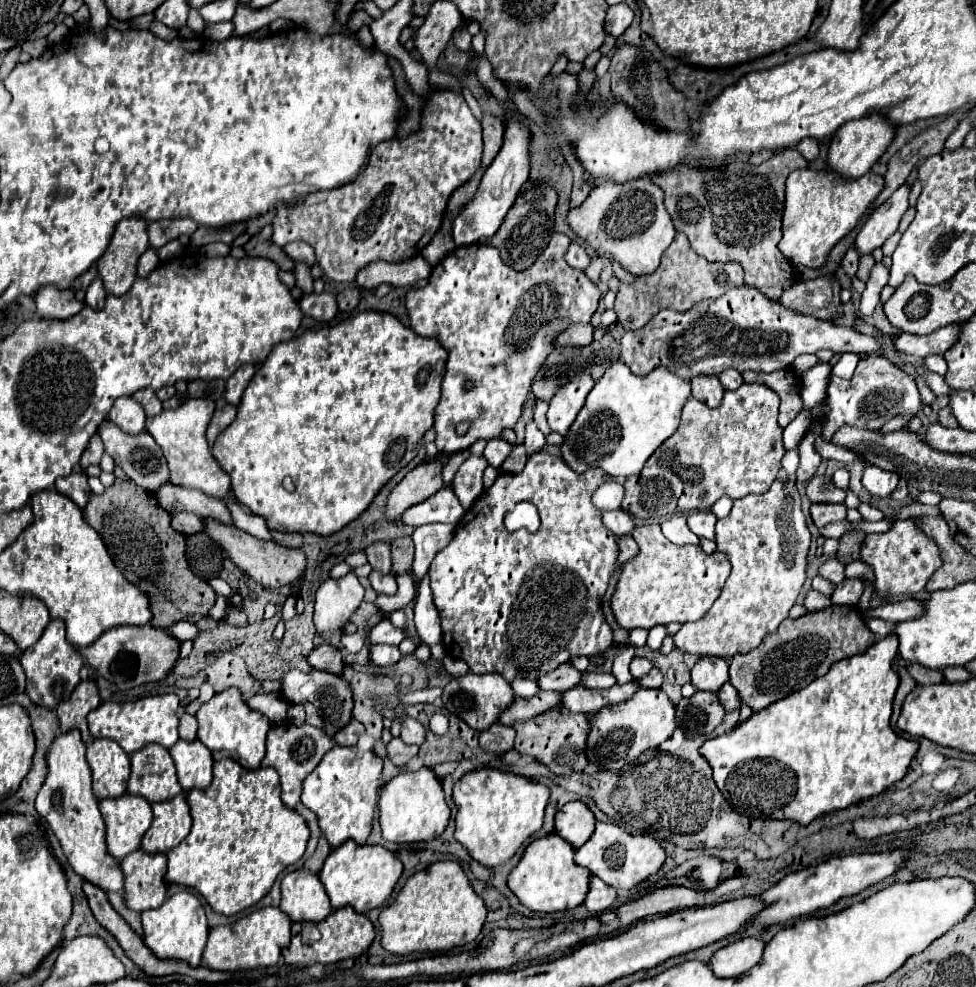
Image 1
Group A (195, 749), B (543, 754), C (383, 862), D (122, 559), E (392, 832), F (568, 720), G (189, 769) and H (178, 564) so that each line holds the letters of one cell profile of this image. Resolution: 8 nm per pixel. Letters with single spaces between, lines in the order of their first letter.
A G
B F
C
D H
E

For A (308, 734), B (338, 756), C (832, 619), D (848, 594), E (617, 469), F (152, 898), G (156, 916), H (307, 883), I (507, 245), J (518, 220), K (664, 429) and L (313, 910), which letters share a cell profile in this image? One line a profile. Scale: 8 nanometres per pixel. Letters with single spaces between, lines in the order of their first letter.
A
B
C
D
E K
F
G
H L
I J

